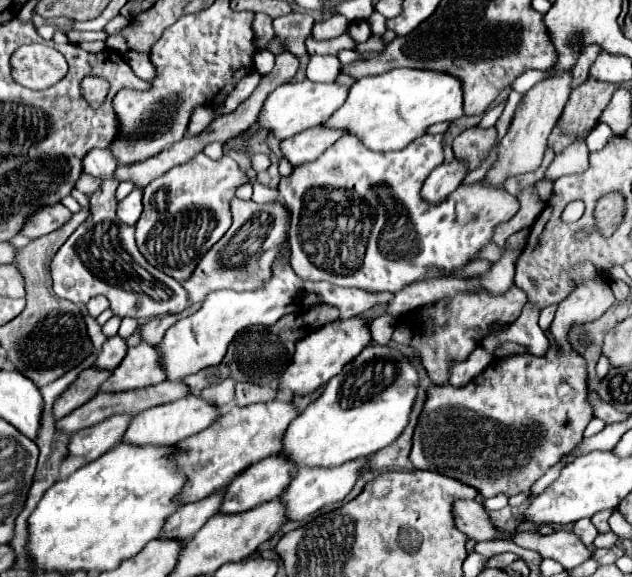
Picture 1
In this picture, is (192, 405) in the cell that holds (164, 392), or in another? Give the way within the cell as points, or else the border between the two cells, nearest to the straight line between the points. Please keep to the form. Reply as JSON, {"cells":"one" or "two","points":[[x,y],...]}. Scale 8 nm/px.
{"cells":"two","points":[[133,415],[156,406],[161,406],[162,404],[181,400],[192,392]]}

